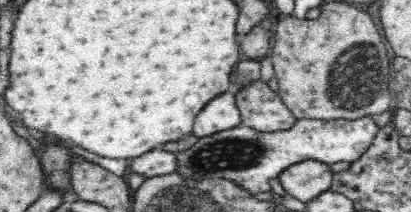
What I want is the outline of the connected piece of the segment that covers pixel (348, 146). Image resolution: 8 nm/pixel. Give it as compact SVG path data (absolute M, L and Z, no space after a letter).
M370 115L359 119L297 119L290 130L268 133L238 126L211 134L190 148L175 152L176 173L186 179L229 179L252 194L265 192L268 182L293 164L316 159L323 163L353 163L362 157L375 140L378 126Z

